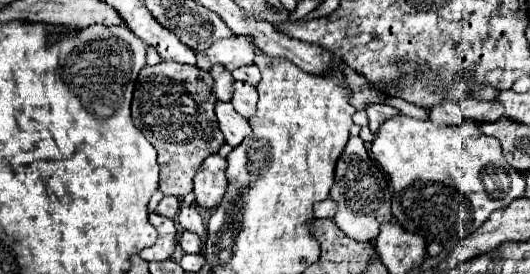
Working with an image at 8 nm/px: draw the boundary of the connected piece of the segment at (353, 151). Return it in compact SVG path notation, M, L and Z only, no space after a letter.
M350 137L346 149L342 151L336 165L336 181L330 191L330 197L338 203L338 213L334 217L336 225L356 241L374 241L380 233L380 225L392 221L390 213L390 189L386 175L370 159L360 137Z

